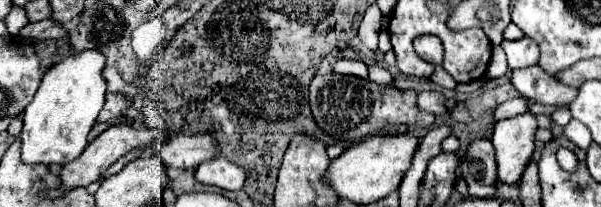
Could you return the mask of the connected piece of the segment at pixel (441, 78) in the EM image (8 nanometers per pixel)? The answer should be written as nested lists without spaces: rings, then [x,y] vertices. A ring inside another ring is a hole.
[[[436,68],[436,70],[434,70],[432,82],[436,82],[436,84],[442,86],[442,88],[448,88],[448,90],[456,90],[456,86],[458,86],[458,82],[452,80],[452,78],[442,70],[442,68]]]

